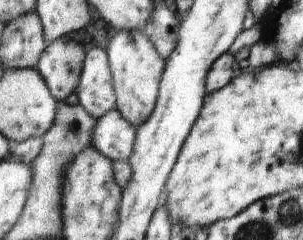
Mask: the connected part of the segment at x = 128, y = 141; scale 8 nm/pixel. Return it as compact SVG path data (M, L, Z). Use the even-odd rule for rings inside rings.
M116 109L97 119L92 145L111 161L129 160L133 154L136 129Z

